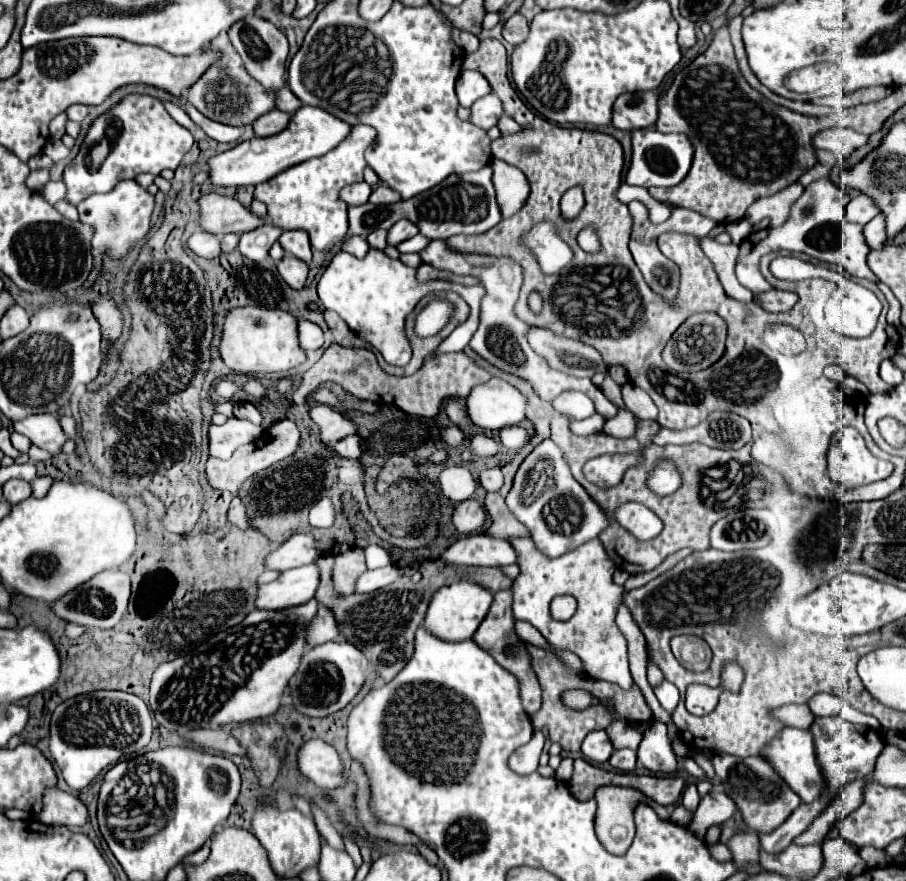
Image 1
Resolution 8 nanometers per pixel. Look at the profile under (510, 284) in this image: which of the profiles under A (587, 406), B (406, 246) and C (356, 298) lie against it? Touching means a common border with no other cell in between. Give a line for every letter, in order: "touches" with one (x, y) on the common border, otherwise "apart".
A: touches (583, 392)
B: touches (425, 247)
C: touches (479, 311)

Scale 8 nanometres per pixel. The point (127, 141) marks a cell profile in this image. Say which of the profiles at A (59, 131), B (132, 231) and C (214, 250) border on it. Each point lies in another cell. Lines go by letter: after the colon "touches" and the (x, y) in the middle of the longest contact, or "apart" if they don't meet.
A: apart
B: touches (106, 192)
C: apart

